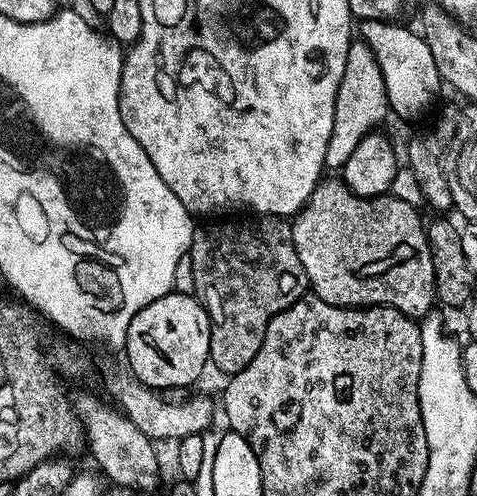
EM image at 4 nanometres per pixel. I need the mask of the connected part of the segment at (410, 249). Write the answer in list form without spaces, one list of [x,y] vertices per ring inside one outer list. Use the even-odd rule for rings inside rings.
[[[321,180],[316,190],[310,195],[307,203],[300,208],[291,222],[292,238],[294,247],[298,251],[298,259],[302,259],[302,267],[308,276],[308,283],[311,292],[317,297],[321,297],[326,303],[331,305],[347,305],[349,307],[367,307],[369,305],[388,305],[391,309],[402,311],[407,317],[413,319],[423,319],[433,312],[437,304],[436,284],[434,283],[434,259],[430,255],[430,243],[428,242],[428,231],[425,218],[420,218],[420,213],[408,201],[403,201],[400,197],[385,195],[382,197],[360,197],[350,187],[344,184],[343,180],[328,181]]]

